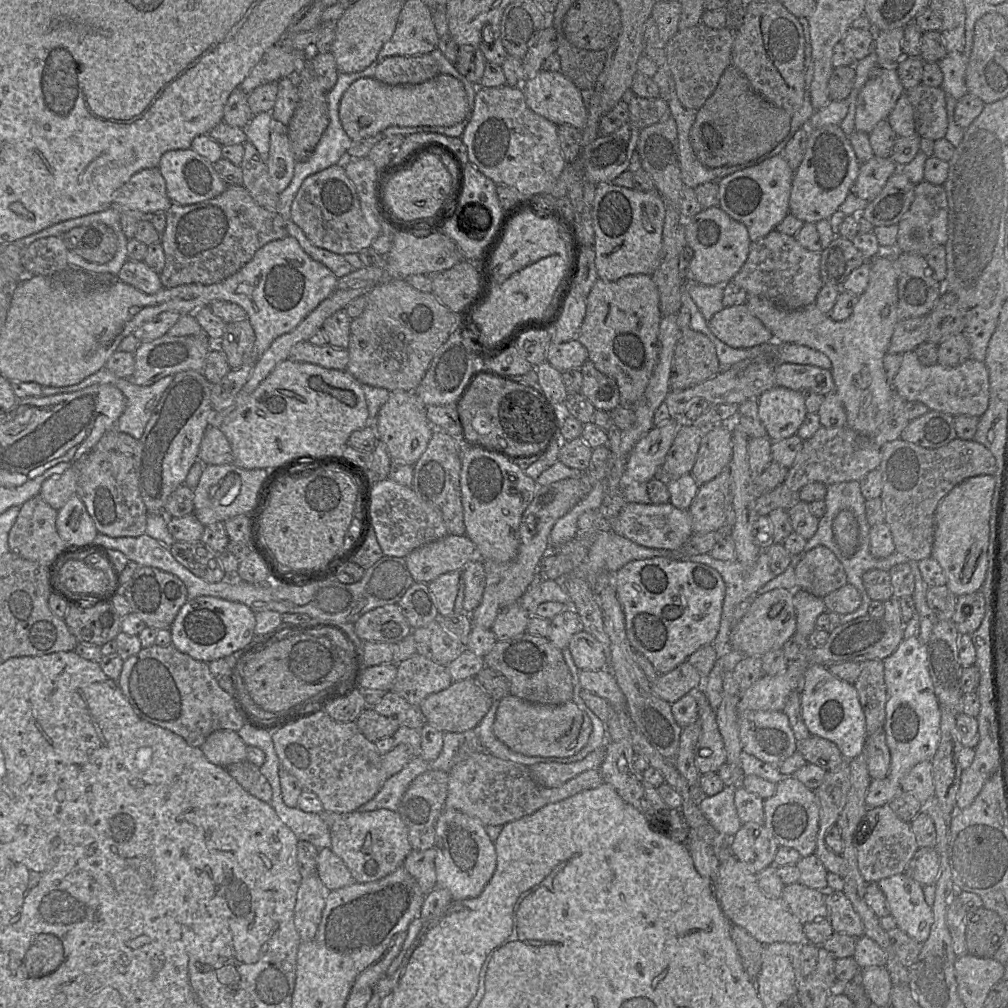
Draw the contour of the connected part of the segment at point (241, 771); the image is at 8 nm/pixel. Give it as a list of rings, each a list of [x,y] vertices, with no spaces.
[[[244,760],[225,769],[247,792],[262,801],[268,803],[271,801],[272,788],[259,767]]]

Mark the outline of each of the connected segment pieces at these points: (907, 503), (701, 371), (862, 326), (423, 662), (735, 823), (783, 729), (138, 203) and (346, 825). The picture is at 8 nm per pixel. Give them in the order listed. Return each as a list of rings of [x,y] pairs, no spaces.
[[[897,438],[882,446],[881,460],[878,468],[882,474],[881,499],[884,505],[884,522],[888,525],[895,552],[905,556],[908,561],[919,562],[931,557],[934,515],[939,501],[957,484],[979,475],[995,473],[995,459],[991,452],[973,439],[955,438],[938,448],[924,448],[914,443]]]
[[[692,328],[681,329],[671,367],[670,391],[680,391],[701,383],[721,371],[711,340]]]
[[[896,246],[885,250],[871,259],[870,281],[865,292],[859,296],[852,315],[843,321],[834,321],[829,314],[821,312],[816,303],[796,311],[784,310],[763,297],[748,295],[746,305],[773,334],[780,344],[798,344],[824,353],[831,361],[835,391],[840,397],[846,412],[846,425],[861,435],[872,436],[881,426],[890,411],[892,385],[884,373],[883,358],[888,353],[892,334],[899,322],[897,275],[894,269],[894,256],[899,253]]]
[[[416,653],[397,664],[391,691],[420,706],[426,697],[447,689],[452,682],[447,666]]]
[[[724,786],[724,789],[713,796],[704,796],[699,808],[710,824],[725,838],[732,838],[742,823],[739,820],[734,801],[736,786]]]
[[[746,710],[737,716],[743,752],[779,766],[797,751],[789,719],[783,711]]]
[[[155,167],[133,174],[113,193],[110,208],[117,209],[120,213],[135,210],[143,214],[154,214],[166,212],[171,203],[167,195],[165,180],[158,167]]]
[[[380,809],[369,812],[331,813],[331,815],[325,816],[323,821],[330,831],[330,849],[344,862],[356,883],[378,881],[393,873],[398,868],[403,867],[404,860],[412,851],[406,826],[396,811]]]

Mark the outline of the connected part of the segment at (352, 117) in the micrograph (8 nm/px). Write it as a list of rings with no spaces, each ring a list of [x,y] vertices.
[[[438,74],[416,85],[388,85],[374,77],[354,81],[343,93],[339,117],[343,129],[353,140],[361,140],[391,126],[450,127],[462,122],[467,115],[467,95],[463,84],[448,74]]]

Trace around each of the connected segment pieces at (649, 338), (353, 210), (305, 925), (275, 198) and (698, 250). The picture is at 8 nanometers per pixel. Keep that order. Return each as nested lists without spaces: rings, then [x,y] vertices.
[[[631,275],[609,282],[598,278],[587,296],[586,315],[576,339],[587,349],[589,360],[617,383],[621,407],[632,407],[645,391],[658,359],[658,333],[662,319],[659,292],[650,275]]]
[[[343,163],[329,166],[303,180],[292,202],[291,220],[313,245],[340,255],[359,253],[371,247],[372,241],[381,233],[381,228],[370,228],[367,224]]]
[[[316,873],[302,878],[294,908],[294,924],[301,942],[316,935],[325,907],[327,890]]]
[[[247,141],[243,145],[244,155],[240,164],[243,175],[242,185],[257,204],[278,212],[280,193],[272,184],[266,162],[261,159],[251,142]]]
[[[719,206],[702,209],[692,218],[685,219],[685,239],[690,248],[688,281],[708,286],[732,282],[745,263],[752,243],[746,226],[732,219]]]

